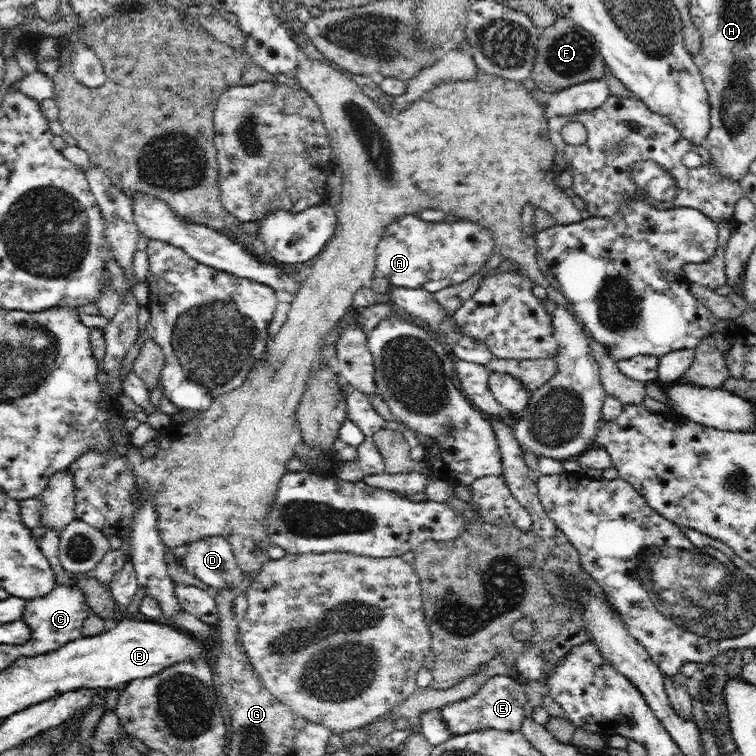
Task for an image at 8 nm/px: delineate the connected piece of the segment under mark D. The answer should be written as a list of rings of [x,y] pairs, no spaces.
[[[222,535],[191,542],[184,556],[184,567],[212,592],[235,588],[245,577],[236,563],[230,543]]]

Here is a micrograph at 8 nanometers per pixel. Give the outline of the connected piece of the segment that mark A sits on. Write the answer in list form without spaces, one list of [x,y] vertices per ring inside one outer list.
[[[416,215],[393,221],[376,247],[376,273],[389,286],[423,288],[432,293],[472,279],[493,256],[493,237],[468,220],[425,222]]]

